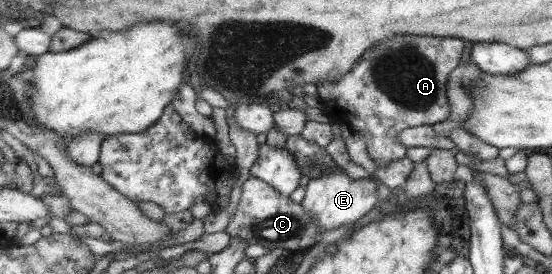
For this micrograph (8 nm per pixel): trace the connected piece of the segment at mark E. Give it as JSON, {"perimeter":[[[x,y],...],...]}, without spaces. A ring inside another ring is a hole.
{"perimeter":[[[337,169],[331,172],[331,175],[310,180],[306,185],[305,194],[299,202],[310,215],[317,220],[320,233],[342,227],[342,225],[351,226],[356,219],[366,215],[374,204],[378,201],[378,193],[375,183],[368,179],[351,180],[342,171]]]}

